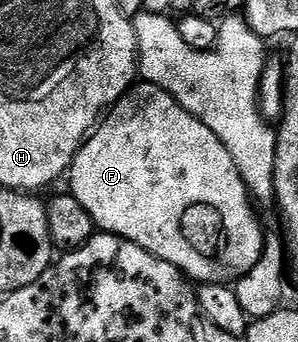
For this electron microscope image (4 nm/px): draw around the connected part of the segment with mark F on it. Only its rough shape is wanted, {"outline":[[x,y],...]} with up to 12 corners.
{"outline":[[135,83],[68,169],[95,229],[191,281],[262,245],[224,142]]}

